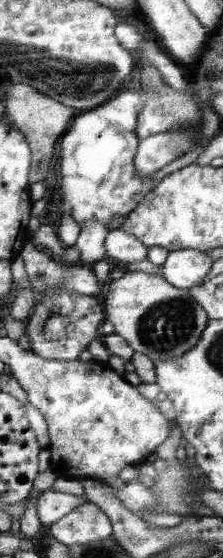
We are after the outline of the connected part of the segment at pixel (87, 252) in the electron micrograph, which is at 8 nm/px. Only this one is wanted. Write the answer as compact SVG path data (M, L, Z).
M88 220L80 226L78 235L72 245L74 249L80 252L78 262L93 265L100 260L102 255L105 254L102 242L108 230L104 224L96 220Z

